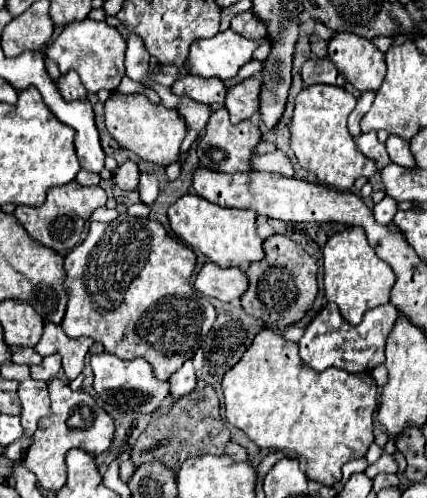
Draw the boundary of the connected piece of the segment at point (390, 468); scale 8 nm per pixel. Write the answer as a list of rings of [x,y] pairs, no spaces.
[[[383,453],[376,462],[369,465],[365,470],[365,474],[370,479],[373,479],[380,472],[387,474],[396,474],[398,472],[398,465],[395,461],[394,456],[386,454],[387,453]]]

